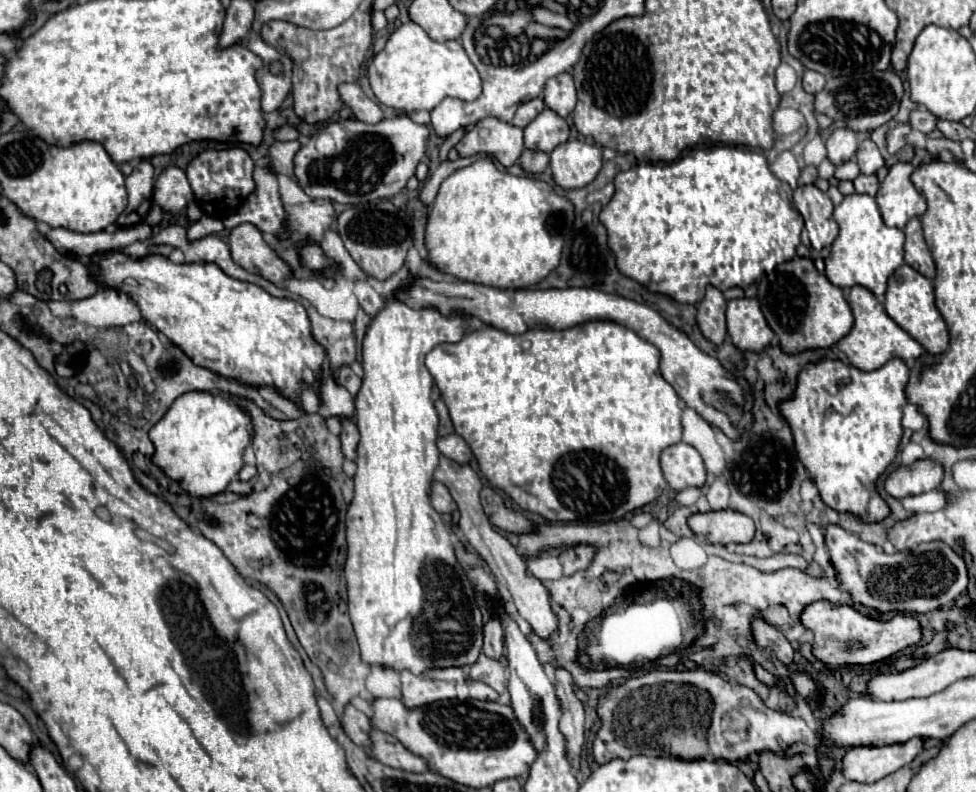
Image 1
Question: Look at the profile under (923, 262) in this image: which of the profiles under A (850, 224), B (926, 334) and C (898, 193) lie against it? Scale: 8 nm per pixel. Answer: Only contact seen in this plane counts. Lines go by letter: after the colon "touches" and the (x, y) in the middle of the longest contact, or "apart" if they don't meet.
A: touches (904, 245)
B: touches (918, 271)
C: touches (910, 219)

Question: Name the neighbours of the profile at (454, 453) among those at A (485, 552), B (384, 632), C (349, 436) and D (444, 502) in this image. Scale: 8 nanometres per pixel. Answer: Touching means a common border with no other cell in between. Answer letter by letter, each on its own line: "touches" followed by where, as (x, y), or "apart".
A: touches (455, 461)
B: touches (438, 446)
C: apart
D: apart

